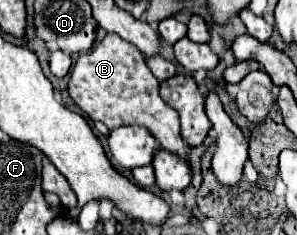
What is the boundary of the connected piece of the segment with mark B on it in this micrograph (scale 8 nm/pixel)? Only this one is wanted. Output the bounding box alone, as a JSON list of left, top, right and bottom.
[69,34,185,158]

